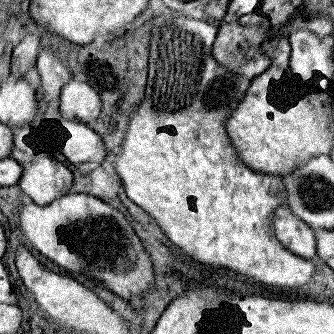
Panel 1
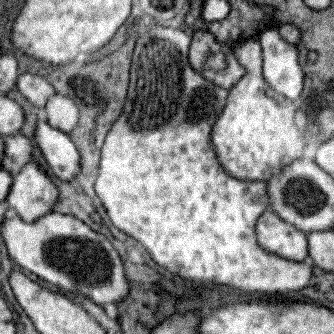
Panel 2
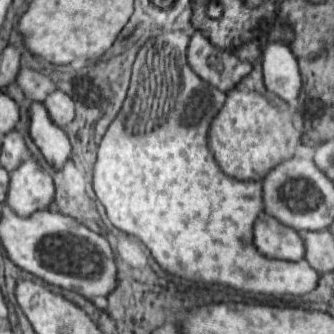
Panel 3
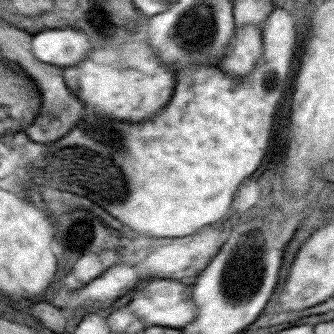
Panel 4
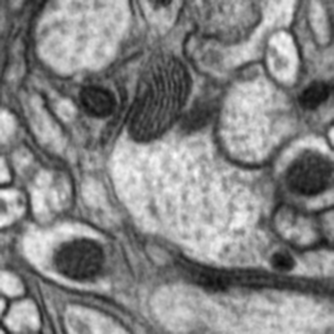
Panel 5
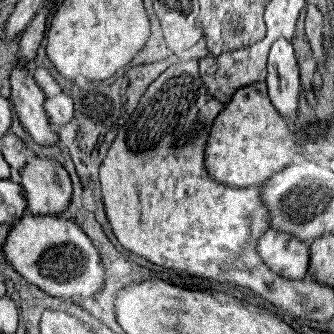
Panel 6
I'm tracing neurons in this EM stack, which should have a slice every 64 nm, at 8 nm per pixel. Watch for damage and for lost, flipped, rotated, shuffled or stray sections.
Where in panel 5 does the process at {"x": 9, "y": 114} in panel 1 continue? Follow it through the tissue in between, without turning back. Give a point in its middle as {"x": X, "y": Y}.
{"x": 5, "y": 127}

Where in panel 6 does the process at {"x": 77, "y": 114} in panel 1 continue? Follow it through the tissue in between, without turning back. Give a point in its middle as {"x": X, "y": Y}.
{"x": 60, "y": 108}

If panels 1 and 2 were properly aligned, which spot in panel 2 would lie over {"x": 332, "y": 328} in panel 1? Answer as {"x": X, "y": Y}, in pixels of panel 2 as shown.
{"x": 327, "y": 328}

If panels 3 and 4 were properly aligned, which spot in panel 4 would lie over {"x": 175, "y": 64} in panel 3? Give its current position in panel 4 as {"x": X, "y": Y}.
{"x": 55, "y": 151}

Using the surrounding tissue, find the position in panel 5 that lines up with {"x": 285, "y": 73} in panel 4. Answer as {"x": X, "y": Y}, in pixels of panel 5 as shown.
{"x": 293, "y": 274}

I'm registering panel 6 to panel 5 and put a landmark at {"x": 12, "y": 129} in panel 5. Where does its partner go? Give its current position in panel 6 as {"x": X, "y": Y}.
{"x": 8, "y": 124}

